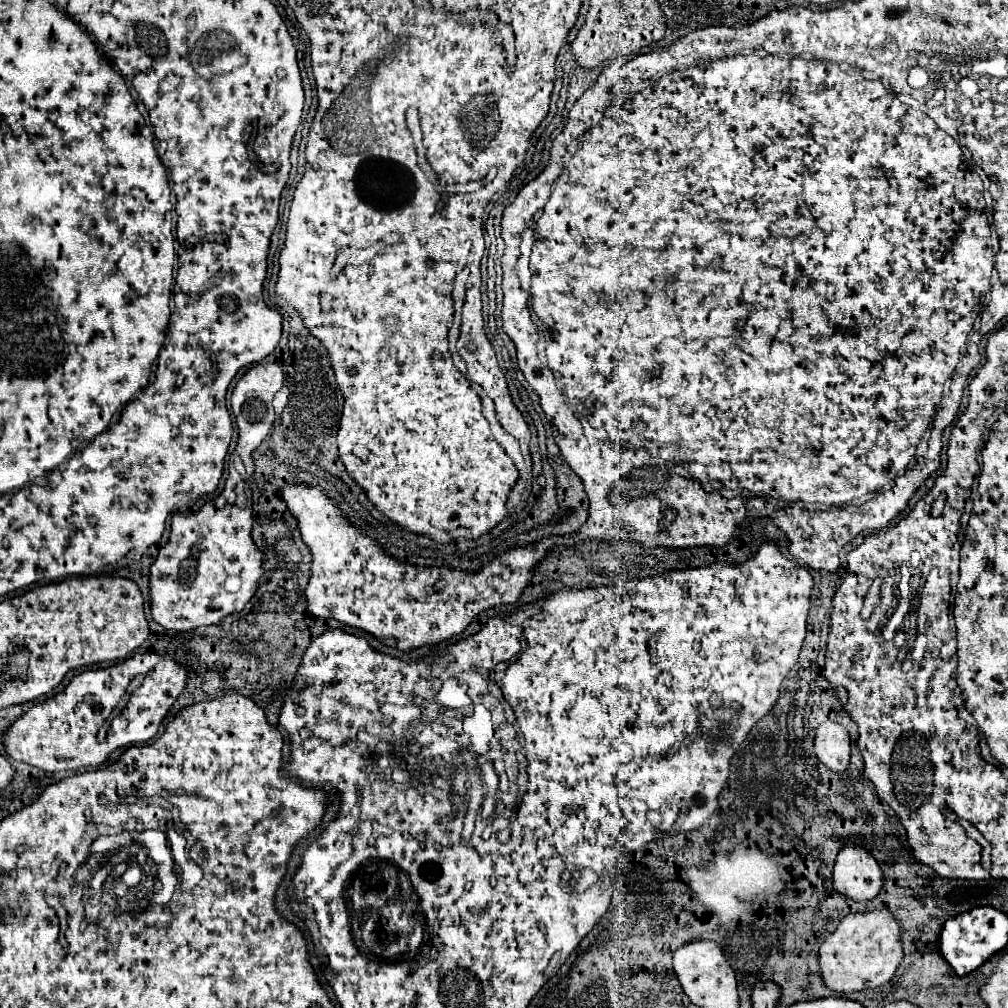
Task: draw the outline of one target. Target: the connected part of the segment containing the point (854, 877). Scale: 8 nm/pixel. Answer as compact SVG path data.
M844 846L834 864L834 892L854 900L868 902L882 888L882 870L868 848Z

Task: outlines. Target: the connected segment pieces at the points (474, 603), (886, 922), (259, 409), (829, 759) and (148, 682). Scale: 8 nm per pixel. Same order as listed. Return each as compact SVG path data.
M286 484L282 494L290 512L300 522L302 540L312 552L312 578L304 590L308 598L308 612L314 618L322 618L322 620L332 618L346 626L364 630L374 638L384 640L390 646L396 646L402 652L438 644L442 640L448 640L460 634L480 612L488 608L502 606L502 604L516 604L524 588L532 582L532 570L538 566L540 560L546 558L550 550L554 550L560 544L560 538L554 536L554 538L536 542L528 548L510 550L502 554L502 558L486 564L476 574L464 574L460 570L448 570L448 568L416 568L416 566L396 562L380 546L376 546L374 540L366 538L358 528L354 528L320 488Z
M874 910L868 914L848 914L842 918L834 934L830 934L818 950L820 976L828 990L838 994L848 994L856 990L876 988L894 976L898 964L902 962L900 926L894 922L888 910Z
M260 362L256 366L252 366L234 386L232 390L232 398L230 398L230 406L236 418L236 426L238 426L238 440L236 446L236 454L240 456L244 464L243 470L239 470L244 481L251 478L254 474L255 466L252 458L253 452L262 444L262 440L270 434L272 424L274 424L274 406L272 406L272 398L274 394L282 388L284 382L284 374L282 368L276 362Z
M824 722L816 730L814 756L832 772L844 772L850 760L850 736L842 724Z
M134 654L122 664L102 668L102 670L86 670L76 674L70 684L58 692L56 696L32 706L26 714L14 720L4 732L4 750L10 758L26 762L44 772L62 772L62 770L78 770L78 768L98 768L116 748L124 748L128 744L144 744L158 734L162 720L168 710L176 702L176 698L186 688L188 670L176 662L168 654Z

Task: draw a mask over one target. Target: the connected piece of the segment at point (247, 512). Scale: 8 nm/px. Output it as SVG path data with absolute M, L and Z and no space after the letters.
M226 484L224 490L210 502L206 502L196 514L192 514L192 522L188 514L172 516L172 532L166 546L160 548L158 558L150 566L150 602L152 602L152 618L172 630L194 630L198 626L218 624L224 616L232 612L240 612L246 602L256 592L258 578L264 574L262 560L264 554L252 542L252 498L250 492L244 494L246 484Z

